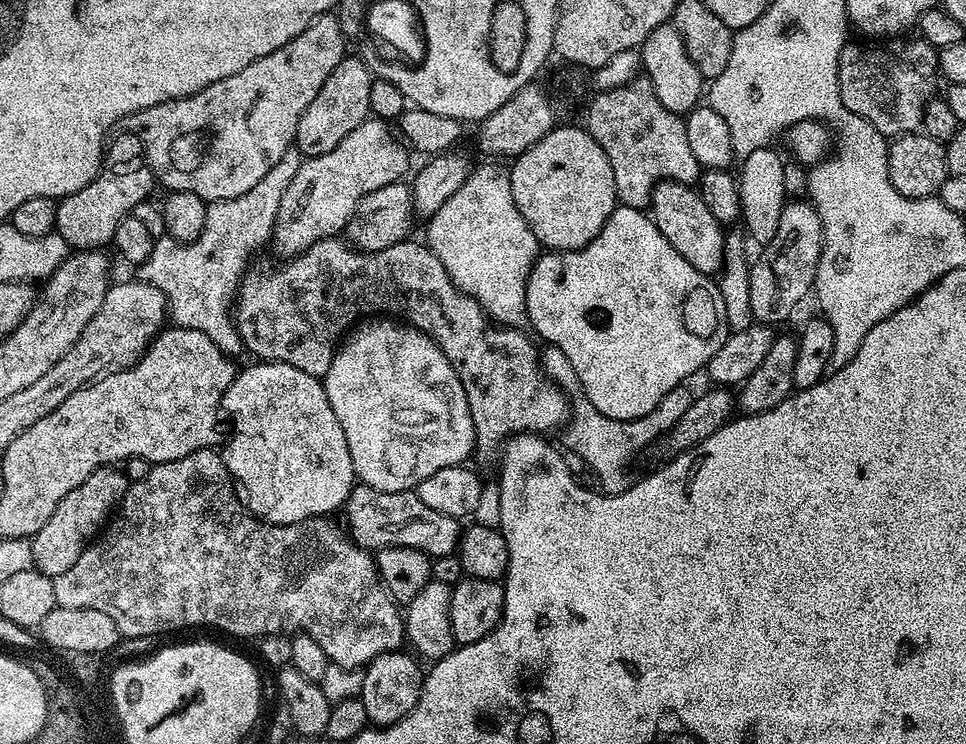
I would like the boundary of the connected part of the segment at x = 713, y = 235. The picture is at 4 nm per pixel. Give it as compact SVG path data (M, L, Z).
M664 180L656 185L652 192L652 202L650 205L650 215L652 220L658 226L662 238L694 266L702 274L715 277L724 266L724 250L726 241L724 241L725 229L710 214L710 206L702 202L699 191L693 185L683 184L677 180Z

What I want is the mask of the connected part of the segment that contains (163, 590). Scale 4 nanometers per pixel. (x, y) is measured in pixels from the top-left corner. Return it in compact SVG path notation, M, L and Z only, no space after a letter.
M202 446L194 454L186 454L186 458L175 460L174 462L162 462L161 464L153 464L149 467L146 478L141 480L133 480L128 485L128 492L124 499L120 501L115 509L114 515L109 519L106 527L101 531L100 535L89 544L88 549L82 554L82 558L78 558L78 562L74 562L74 566L70 566L70 570L66 570L66 574L58 574L54 577L52 585L54 586L54 598L57 605L70 610L99 610L101 614L108 615L114 622L114 626L118 626L121 637L128 636L156 636L159 632L176 632L179 628L200 628L205 624L208 628L217 628L220 632L229 632L232 636L253 636L259 638L261 636L282 636L285 634L296 634L305 632L310 634L310 638L314 638L314 642L318 642L318 646L322 646L322 650L326 650L329 661L338 666L346 666L347 668L363 669L374 658L378 658L378 654L386 654L387 652L397 651L405 643L406 633L404 631L404 618L401 609L388 591L384 589L384 585L380 583L380 576L376 573L376 562L373 553L369 549L361 548L355 544L343 531L340 532L331 524L331 519L313 518L311 520L303 520L300 524L265 524L263 520L252 515L244 503L236 497L236 488L232 484L232 476L226 470L223 455L219 451L211 452L208 446Z

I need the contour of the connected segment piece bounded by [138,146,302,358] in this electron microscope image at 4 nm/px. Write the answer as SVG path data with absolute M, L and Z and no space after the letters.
M293 146L282 154L278 163L257 182L246 194L238 194L238 198L222 198L211 201L205 210L205 228L196 241L180 243L170 235L163 235L155 241L149 257L138 266L139 279L145 280L150 286L162 290L168 303L168 315L171 323L177 328L198 330L218 346L229 358L245 355L246 349L240 331L236 329L234 319L234 301L240 291L240 281L249 271L248 259L262 245L269 243L272 231L278 218L278 206L282 206L282 194L286 194L286 186L294 182L294 174L298 174L302 157L300 149Z

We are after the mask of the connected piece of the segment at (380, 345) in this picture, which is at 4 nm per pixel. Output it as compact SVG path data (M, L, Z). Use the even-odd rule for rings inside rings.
M370 318L353 328L337 347L322 383L346 435L357 479L379 492L407 492L438 470L470 460L476 445L473 418L462 382L441 348L424 332L392 318Z

